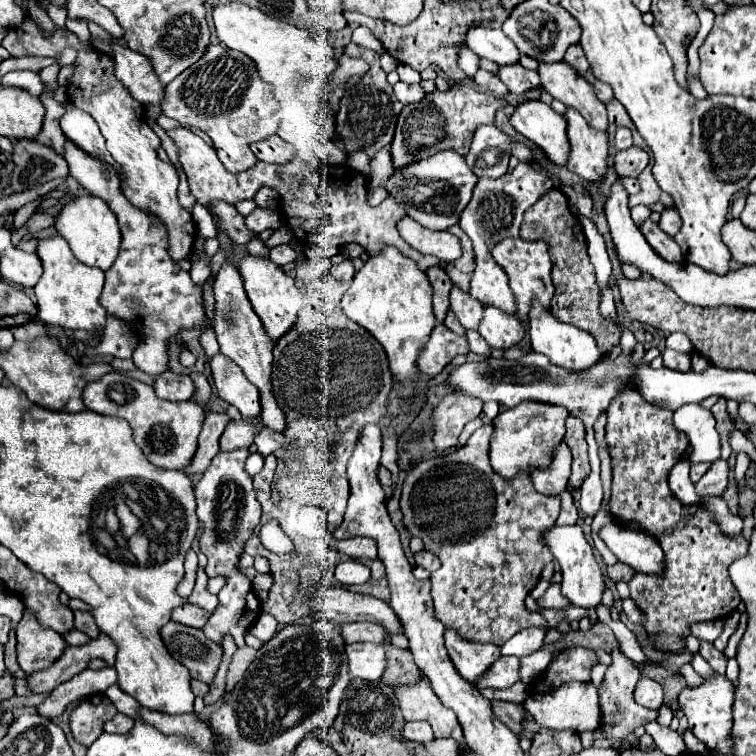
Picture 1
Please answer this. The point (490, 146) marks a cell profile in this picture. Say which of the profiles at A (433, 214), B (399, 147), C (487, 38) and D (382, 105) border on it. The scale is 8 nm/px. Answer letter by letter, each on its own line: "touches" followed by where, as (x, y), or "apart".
A: touches (470, 167)
B: touches (474, 133)
C: apart
D: apart

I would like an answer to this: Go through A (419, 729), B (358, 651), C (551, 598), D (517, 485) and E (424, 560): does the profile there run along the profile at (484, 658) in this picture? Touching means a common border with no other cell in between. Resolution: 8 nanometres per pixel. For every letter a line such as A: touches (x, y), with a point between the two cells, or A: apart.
A: apart
B: apart
C: apart
D: touches (471, 640)
E: apart

